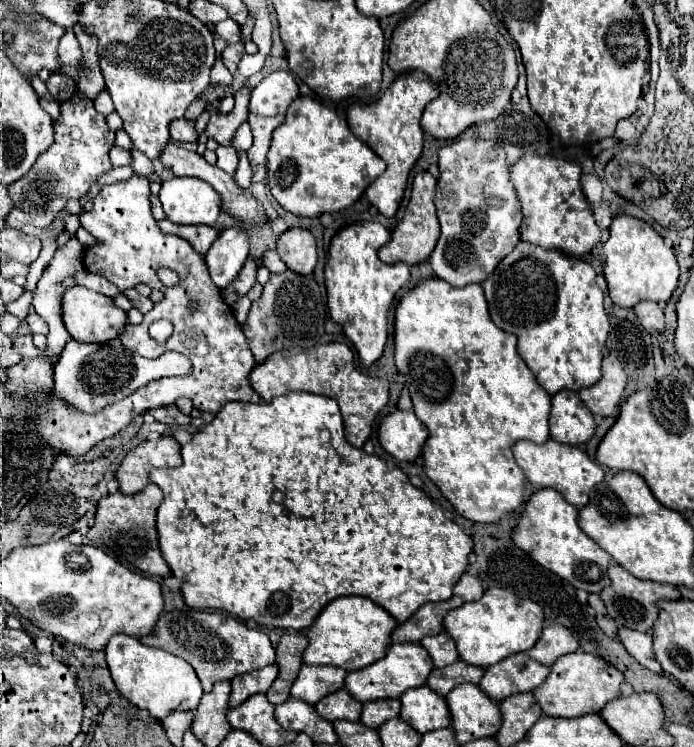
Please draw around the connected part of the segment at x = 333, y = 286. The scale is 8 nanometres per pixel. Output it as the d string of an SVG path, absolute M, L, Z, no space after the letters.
M379 222L351 224L331 240L325 264L327 306L331 318L343 326L343 332L353 342L363 368L369 368L383 356L389 338L389 306L411 280L411 268L407 264L389 266L379 260L377 252L389 240L391 236L387 228Z

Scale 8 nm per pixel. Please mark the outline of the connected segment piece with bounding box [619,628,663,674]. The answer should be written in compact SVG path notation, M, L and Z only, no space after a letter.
M629 628L619 630L619 640L623 642L623 646L627 648L627 652L641 662L645 668L653 670L653 672L663 672L661 664L655 660L655 652L653 652L653 640L651 634L641 634L641 632L633 632Z

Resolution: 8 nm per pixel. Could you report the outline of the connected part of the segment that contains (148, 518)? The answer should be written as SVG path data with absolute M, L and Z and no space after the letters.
M147 484L145 490L133 496L115 492L101 498L97 504L95 524L93 528L89 528L87 538L101 548L109 548L111 552L115 552L115 558L131 568L137 568L151 576L161 576L161 578L171 576L171 570L159 550L159 538L155 528L155 512L161 500L163 500L163 492L155 484Z

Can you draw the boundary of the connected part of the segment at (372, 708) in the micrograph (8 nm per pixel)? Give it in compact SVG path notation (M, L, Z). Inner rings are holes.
M375 700L375 702L365 702L363 712L361 712L361 722L367 728L377 730L383 722L397 718L399 716L399 700Z

